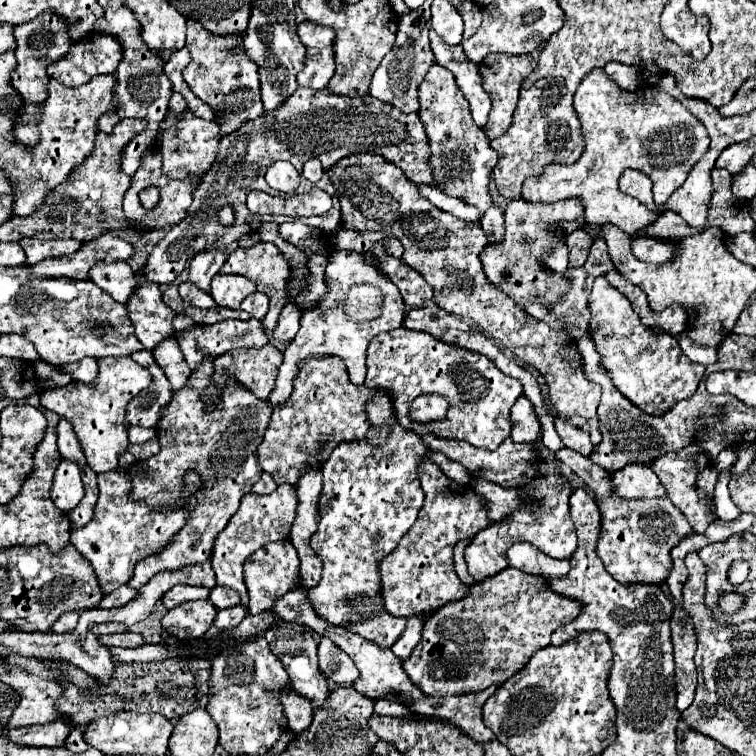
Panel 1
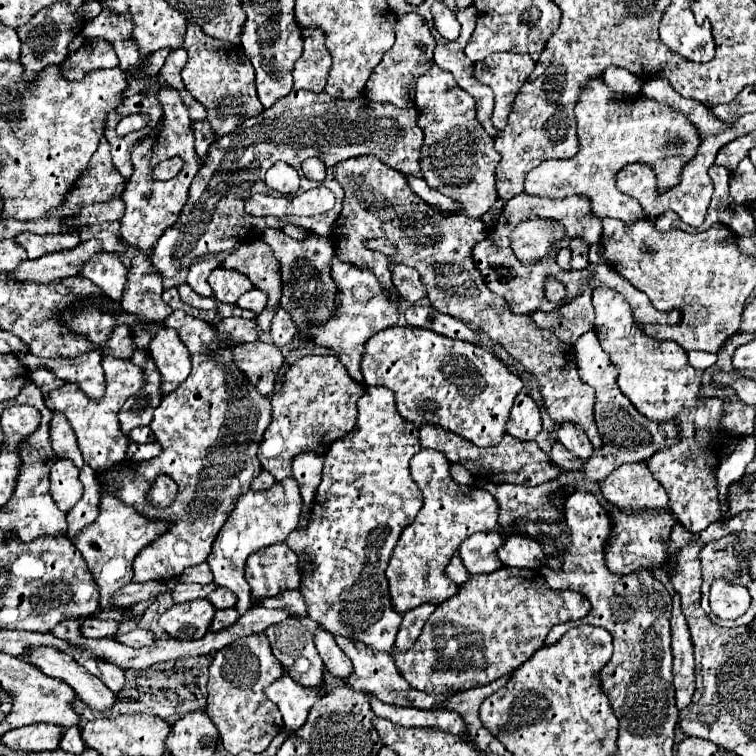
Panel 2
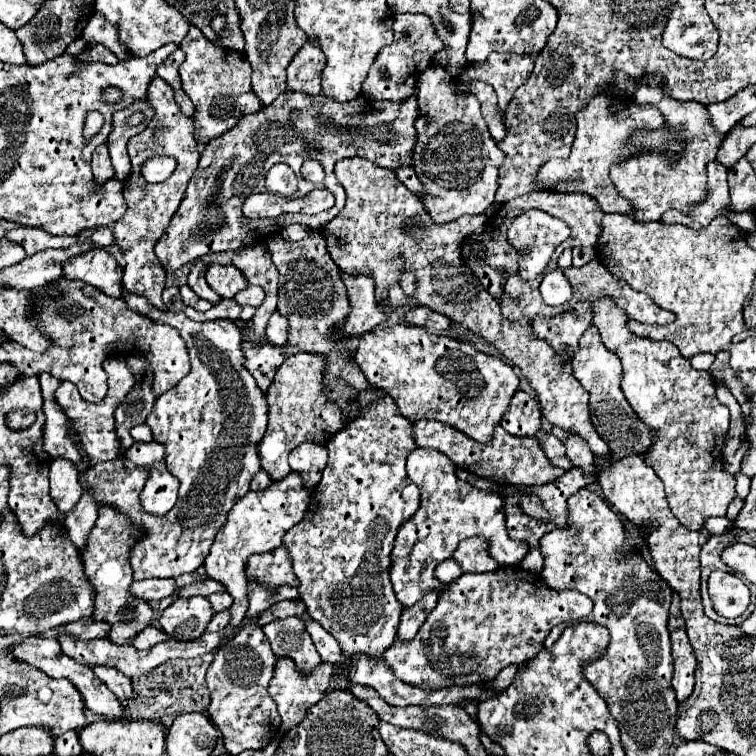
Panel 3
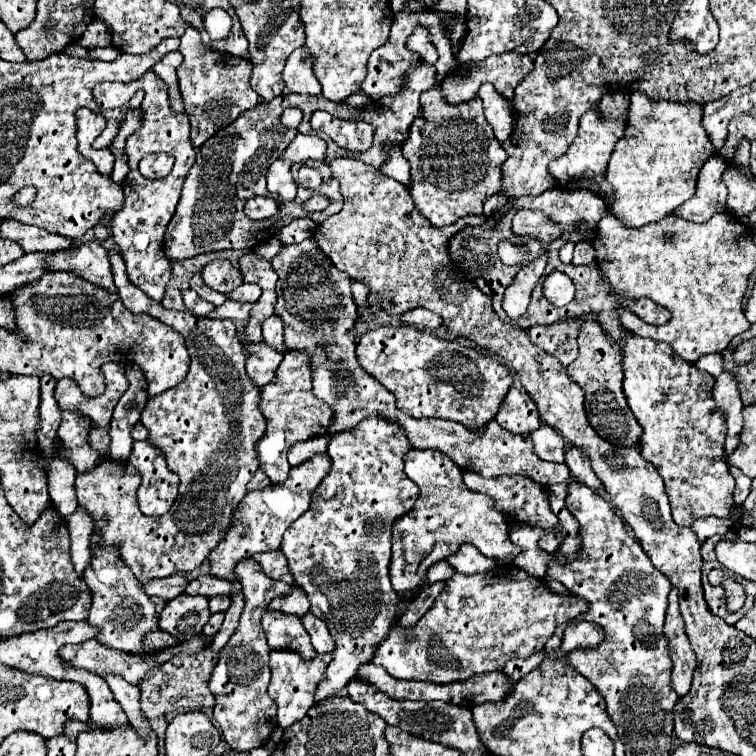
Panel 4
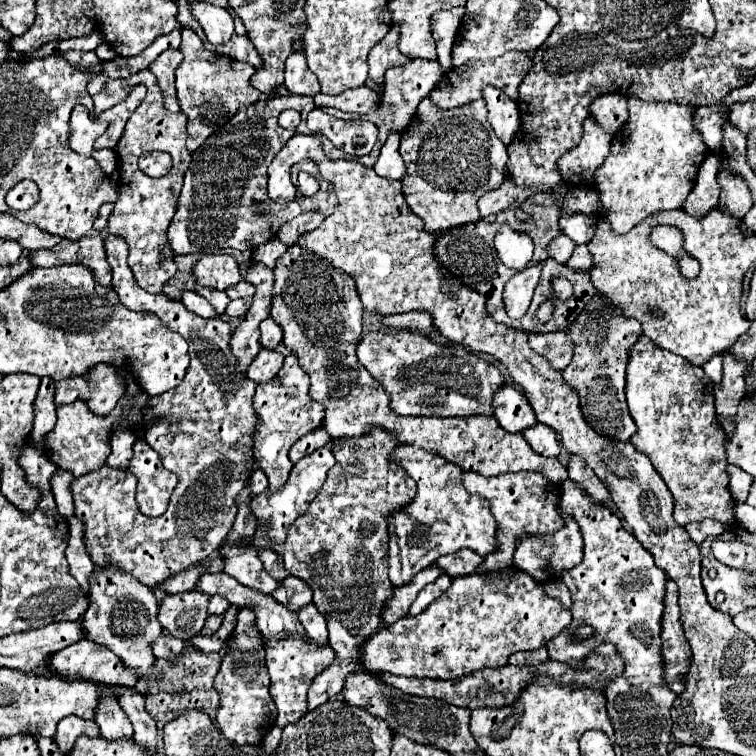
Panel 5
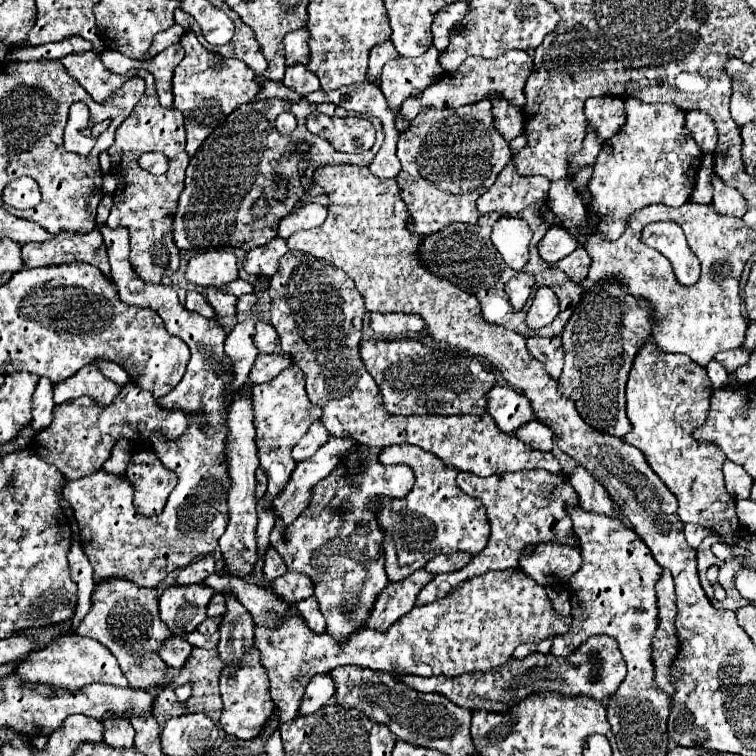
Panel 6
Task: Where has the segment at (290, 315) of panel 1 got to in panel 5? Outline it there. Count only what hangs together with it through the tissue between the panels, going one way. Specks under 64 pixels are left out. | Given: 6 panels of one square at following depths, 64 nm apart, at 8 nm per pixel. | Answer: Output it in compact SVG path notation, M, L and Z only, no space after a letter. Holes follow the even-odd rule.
M272 318L260 322L260 346L274 350L282 342L282 330L276 326Z

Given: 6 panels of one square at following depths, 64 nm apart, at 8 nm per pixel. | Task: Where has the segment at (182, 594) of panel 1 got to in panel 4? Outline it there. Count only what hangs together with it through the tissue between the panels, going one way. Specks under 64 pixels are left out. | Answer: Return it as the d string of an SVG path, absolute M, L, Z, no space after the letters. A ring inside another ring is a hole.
M198 576L192 580L186 588L186 594L202 594L202 596L216 596L216 594L226 594L232 596L232 582L228 580L218 580L216 576Z

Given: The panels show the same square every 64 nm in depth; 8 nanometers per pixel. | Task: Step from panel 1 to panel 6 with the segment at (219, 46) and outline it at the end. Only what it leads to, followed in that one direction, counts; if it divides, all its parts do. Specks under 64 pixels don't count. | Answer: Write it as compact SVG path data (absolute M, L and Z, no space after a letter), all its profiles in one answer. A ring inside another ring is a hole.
M184 32L180 44L186 56L174 70L172 92L174 92L174 108L178 108L184 114L186 122L186 152L188 156L194 156L194 152L200 148L206 136L218 124L222 124L234 108L254 100L256 92L260 90L260 84L256 84L254 72L246 68L244 62L224 58L220 54L206 50L198 42L194 32Z

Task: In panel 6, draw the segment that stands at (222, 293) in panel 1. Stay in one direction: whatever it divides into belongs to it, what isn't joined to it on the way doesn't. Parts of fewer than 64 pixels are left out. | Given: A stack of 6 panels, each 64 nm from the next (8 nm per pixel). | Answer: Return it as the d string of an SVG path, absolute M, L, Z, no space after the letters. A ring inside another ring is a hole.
M226 250L198 252L188 260L186 278L198 286L220 288L238 278L236 256Z

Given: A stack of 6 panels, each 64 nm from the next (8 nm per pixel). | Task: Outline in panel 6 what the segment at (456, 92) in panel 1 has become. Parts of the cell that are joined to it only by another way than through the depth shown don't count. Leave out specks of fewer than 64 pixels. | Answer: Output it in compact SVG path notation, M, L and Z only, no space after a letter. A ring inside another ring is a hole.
M486 98L456 110L424 110L400 136L398 160L402 170L396 182L410 212L410 232L426 236L452 222L478 222L478 196L494 184L498 172L512 156L508 142L496 132L492 120L492 102Z

